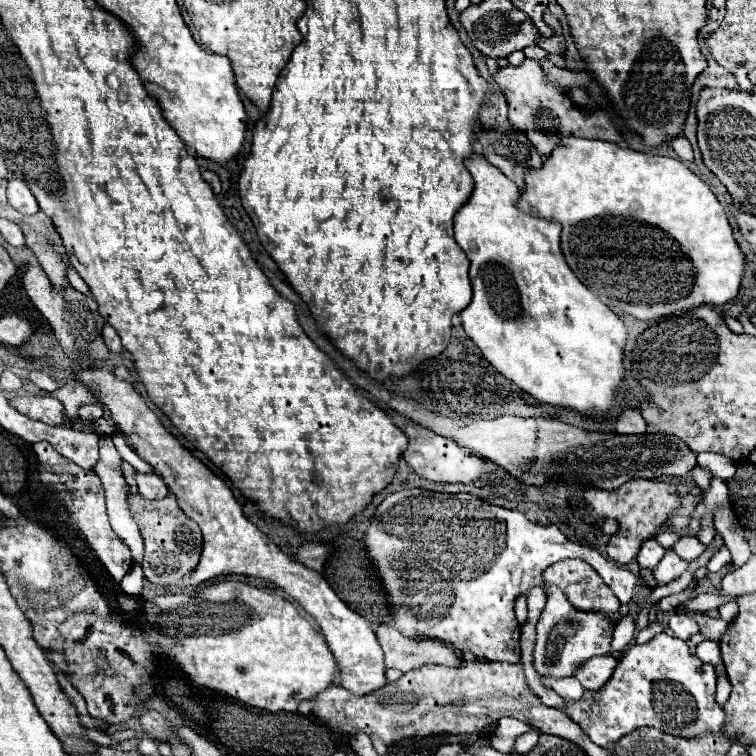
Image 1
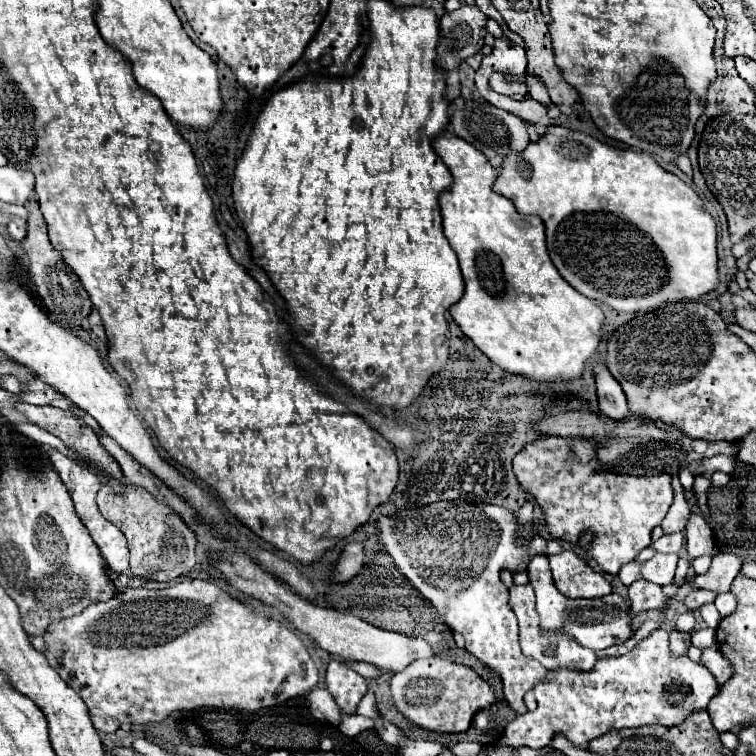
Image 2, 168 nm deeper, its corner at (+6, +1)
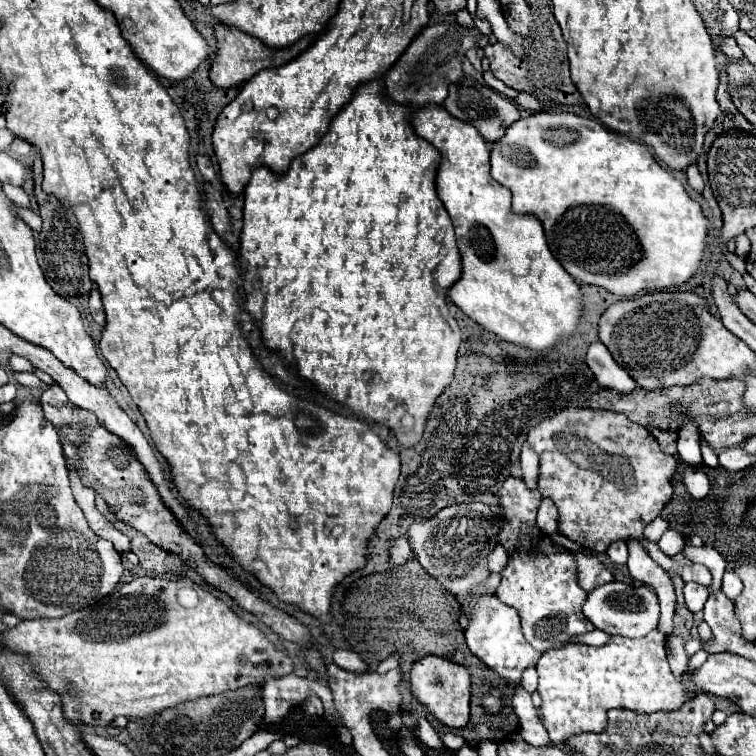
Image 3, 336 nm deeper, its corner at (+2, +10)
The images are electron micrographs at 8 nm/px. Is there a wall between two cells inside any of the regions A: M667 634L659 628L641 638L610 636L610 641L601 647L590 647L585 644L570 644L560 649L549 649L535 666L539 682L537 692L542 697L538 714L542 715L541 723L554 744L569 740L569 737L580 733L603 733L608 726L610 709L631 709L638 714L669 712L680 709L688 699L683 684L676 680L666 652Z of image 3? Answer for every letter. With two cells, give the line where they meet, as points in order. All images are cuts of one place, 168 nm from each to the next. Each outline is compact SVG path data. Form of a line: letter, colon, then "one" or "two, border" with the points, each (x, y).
A: one

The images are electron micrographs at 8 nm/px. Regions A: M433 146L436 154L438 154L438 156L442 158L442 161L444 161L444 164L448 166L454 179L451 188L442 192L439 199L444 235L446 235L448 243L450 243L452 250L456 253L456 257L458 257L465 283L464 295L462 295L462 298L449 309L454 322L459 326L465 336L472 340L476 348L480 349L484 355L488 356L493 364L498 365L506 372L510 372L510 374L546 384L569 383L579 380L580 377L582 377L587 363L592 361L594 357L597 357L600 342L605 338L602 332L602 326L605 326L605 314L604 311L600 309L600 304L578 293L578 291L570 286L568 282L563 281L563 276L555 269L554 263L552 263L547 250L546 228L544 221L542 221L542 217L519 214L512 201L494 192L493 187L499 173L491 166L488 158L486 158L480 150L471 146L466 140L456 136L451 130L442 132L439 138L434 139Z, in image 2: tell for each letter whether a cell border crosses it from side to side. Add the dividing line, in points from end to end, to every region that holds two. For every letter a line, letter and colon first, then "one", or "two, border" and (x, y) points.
A: one

